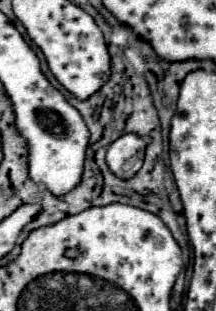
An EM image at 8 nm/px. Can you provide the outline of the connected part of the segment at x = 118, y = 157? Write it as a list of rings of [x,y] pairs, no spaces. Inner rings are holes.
[[[125,134],[119,140],[115,140],[107,152],[107,164],[111,172],[121,178],[133,176],[133,172],[141,168],[145,144],[147,144],[145,138],[135,136],[135,134]]]

